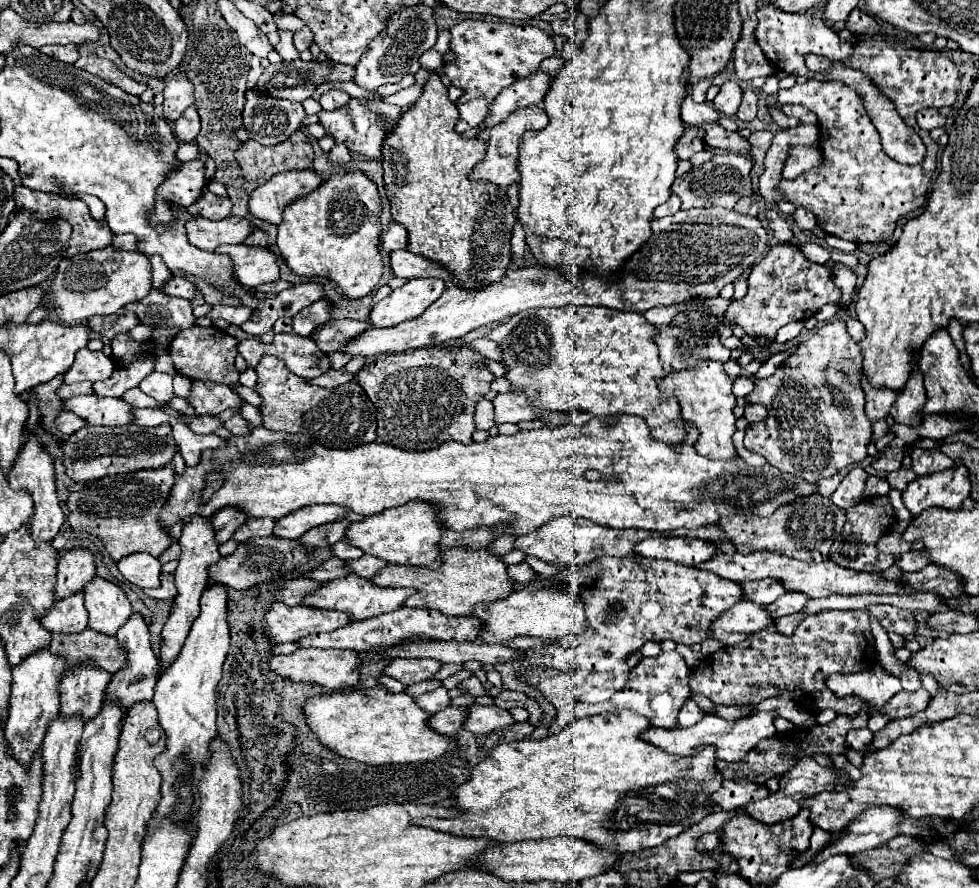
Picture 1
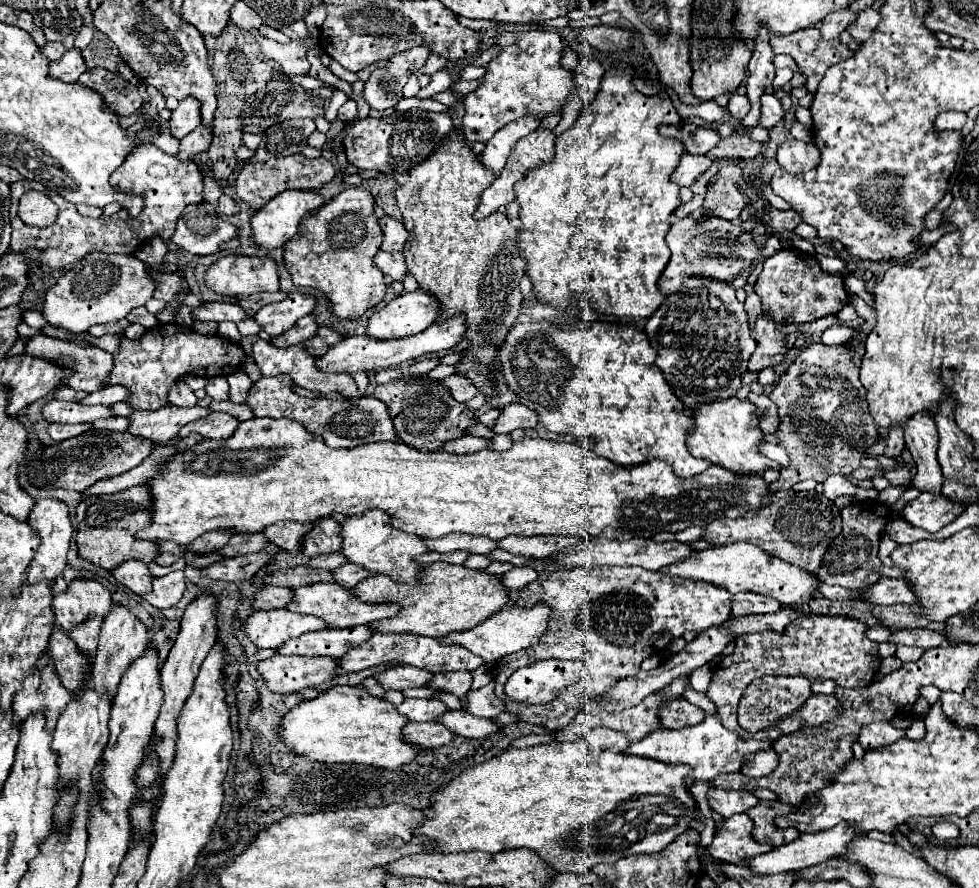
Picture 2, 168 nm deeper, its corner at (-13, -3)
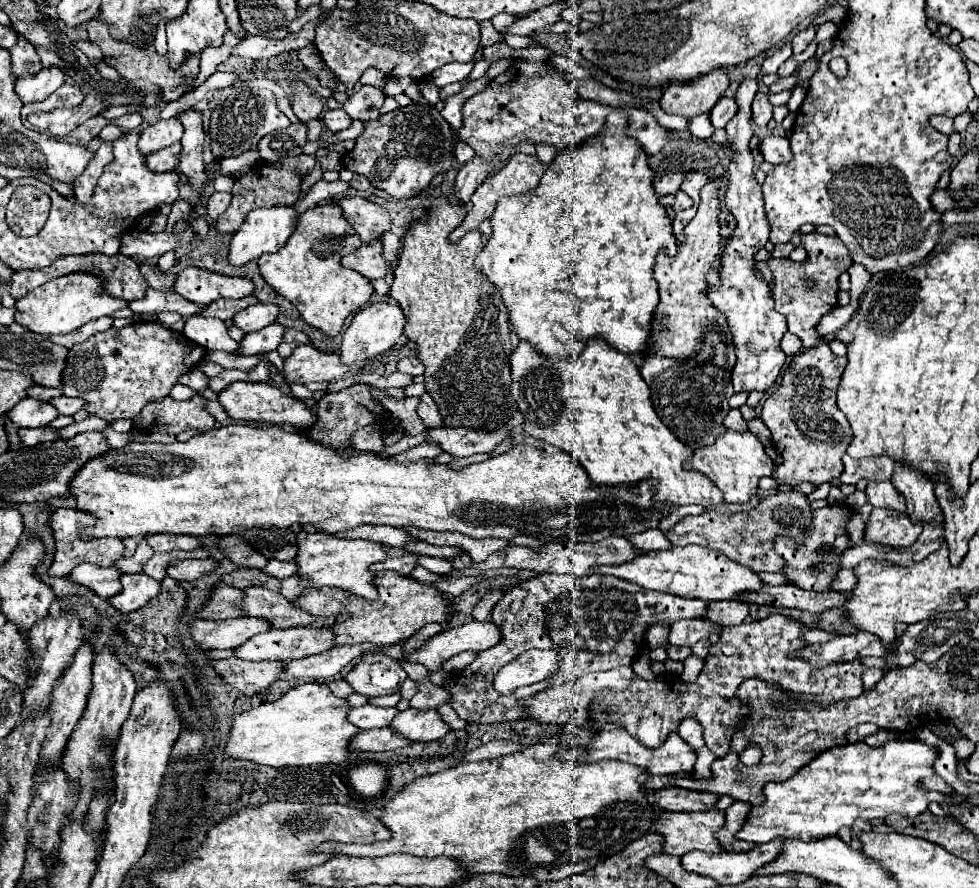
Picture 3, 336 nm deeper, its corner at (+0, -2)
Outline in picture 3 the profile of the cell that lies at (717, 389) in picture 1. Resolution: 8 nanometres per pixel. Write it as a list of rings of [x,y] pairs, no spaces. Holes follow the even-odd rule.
[[[726,428],[726,434],[720,436],[712,446],[694,452],[688,468],[706,474],[710,482],[724,494],[724,502],[744,504],[758,494],[758,480],[772,474],[774,462],[764,454],[764,446],[752,432],[734,432]]]

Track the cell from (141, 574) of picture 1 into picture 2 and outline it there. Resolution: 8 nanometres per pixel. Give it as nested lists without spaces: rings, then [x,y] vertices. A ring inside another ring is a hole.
[[[125,561],[119,567],[115,567],[111,573],[121,585],[129,587],[137,595],[149,593],[151,585],[153,585],[153,575],[151,575],[149,567],[141,561]]]

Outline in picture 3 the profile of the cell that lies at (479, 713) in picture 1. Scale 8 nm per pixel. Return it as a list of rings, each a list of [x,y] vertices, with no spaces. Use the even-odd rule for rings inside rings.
[[[430,708],[430,710],[404,710],[400,716],[396,716],[390,722],[392,730],[400,736],[406,736],[406,740],[412,742],[428,742],[428,740],[438,740],[446,732],[450,732],[450,726],[440,718],[440,714]]]

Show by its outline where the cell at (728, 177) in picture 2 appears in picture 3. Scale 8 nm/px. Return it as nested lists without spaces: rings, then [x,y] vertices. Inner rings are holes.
[[[688,172],[688,174],[684,174],[682,190],[694,200],[694,204],[698,204],[698,200],[700,200],[700,188],[702,188],[704,184],[708,184],[708,176],[706,176],[706,174]]]

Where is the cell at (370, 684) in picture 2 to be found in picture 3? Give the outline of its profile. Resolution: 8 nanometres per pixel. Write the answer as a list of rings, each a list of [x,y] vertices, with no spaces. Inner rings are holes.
[[[334,680],[334,682],[330,682],[328,686],[330,686],[332,694],[338,696],[338,698],[348,698],[348,696],[354,692],[354,690],[350,688],[350,684],[346,684],[344,680]]]

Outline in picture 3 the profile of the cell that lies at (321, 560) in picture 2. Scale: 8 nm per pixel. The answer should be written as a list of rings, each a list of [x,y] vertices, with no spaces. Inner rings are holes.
[[[270,560],[264,568],[262,568],[264,574],[268,576],[274,576],[274,578],[288,578],[288,576],[294,576],[296,574],[296,564],[294,562],[278,562],[278,560]]]

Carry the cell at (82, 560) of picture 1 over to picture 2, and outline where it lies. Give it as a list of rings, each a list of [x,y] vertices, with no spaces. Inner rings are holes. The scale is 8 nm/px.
[[[73,579],[65,593],[53,597],[57,625],[69,631],[87,615],[105,617],[111,607],[111,591],[95,579]]]

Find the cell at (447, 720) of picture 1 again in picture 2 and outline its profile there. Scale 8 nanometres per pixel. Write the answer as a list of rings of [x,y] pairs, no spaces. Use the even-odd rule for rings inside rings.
[[[425,721],[425,723],[409,723],[405,725],[405,741],[419,745],[421,749],[435,749],[441,745],[449,745],[455,739],[455,733],[449,733],[445,725],[439,721]]]

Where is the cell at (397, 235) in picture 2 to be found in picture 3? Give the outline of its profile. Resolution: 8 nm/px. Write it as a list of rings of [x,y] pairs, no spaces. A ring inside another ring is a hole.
[[[344,196],[340,200],[332,200],[332,204],[340,206],[344,218],[354,226],[362,242],[382,238],[382,234],[392,226],[388,212],[380,204],[374,204],[366,198]]]

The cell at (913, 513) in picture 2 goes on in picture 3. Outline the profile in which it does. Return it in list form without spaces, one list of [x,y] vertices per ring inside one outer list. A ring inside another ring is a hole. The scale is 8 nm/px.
[[[874,508],[864,526],[864,542],[906,548],[920,536],[920,532],[922,524],[912,524],[906,514],[900,516],[886,508]]]

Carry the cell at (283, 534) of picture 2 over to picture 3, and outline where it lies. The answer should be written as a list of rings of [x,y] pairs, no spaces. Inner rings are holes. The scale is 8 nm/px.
[[[236,534],[232,536],[220,536],[216,542],[218,550],[236,566],[240,568],[264,568],[266,566],[266,558],[260,556],[254,548],[250,548],[248,544],[244,544],[244,540]]]

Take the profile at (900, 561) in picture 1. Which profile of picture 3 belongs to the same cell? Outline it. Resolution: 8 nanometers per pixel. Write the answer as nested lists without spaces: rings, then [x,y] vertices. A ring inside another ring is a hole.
[[[840,570],[838,574],[836,574],[836,580],[832,580],[832,592],[844,592],[844,594],[848,594],[852,588],[854,588],[854,584],[856,584],[856,578],[854,578],[854,574],[852,574],[852,570]]]

